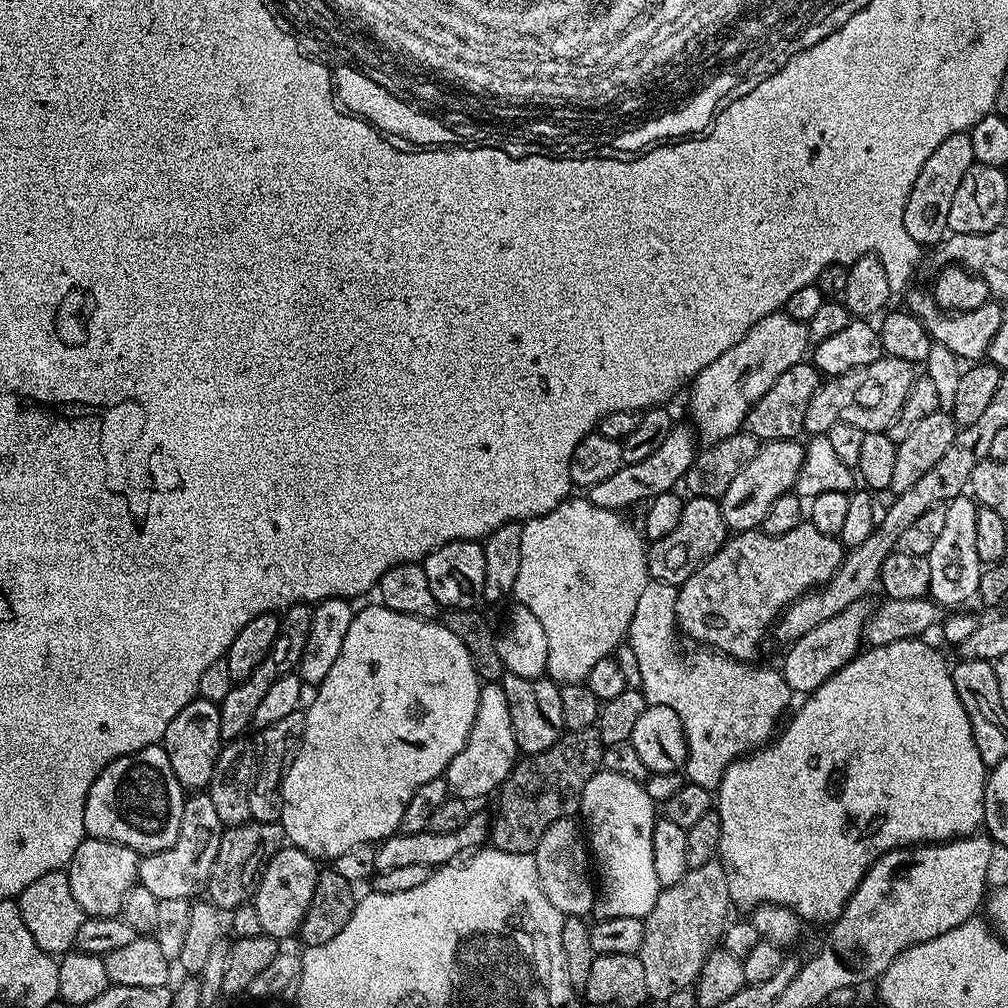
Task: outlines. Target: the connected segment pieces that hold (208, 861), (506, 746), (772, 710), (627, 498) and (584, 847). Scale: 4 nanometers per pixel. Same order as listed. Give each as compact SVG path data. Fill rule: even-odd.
M200 790L189 795L184 802L182 826L174 846L161 852L149 852L141 859L138 883L146 886L156 900L182 898L191 901L199 897L207 889L210 870L214 870L214 858L218 858L218 846L224 830L225 826L218 818L207 791Z
M484 682L480 685L478 698L478 714L474 718L474 726L470 730L470 738L466 738L466 746L454 754L450 766L444 771L443 777L448 782L449 793L457 800L475 802L483 796L491 797L515 766L518 759L518 749L514 742L514 726L510 726L510 706L506 702L506 690L502 690L499 682Z
M649 580L643 587L628 627L626 642L634 650L640 672L640 689L647 705L667 706L678 715L687 738L688 756L684 774L689 783L715 791L725 770L735 760L761 747L772 735L773 728L784 708L794 698L779 669L754 668L755 665L735 660L712 648L691 645L683 651L676 636L677 587L673 584Z
M673 423L665 441L654 450L648 458L633 464L625 463L623 467L606 478L586 488L586 498L594 506L602 506L611 512L620 512L631 504L643 505L653 500L658 494L671 492L683 481L684 475L690 470L690 466L696 461L698 451L698 437L691 423ZM697 444L697 445L696 445ZM677 484L677 485L676 485Z
M572 818L554 822L554 826L550 826L546 834L542 834L542 842L538 842L534 853L538 866L538 882L546 898L550 898L550 903L564 913L565 917L587 917L595 909L598 895L590 848L586 843L586 836L581 825L579 823L576 825L576 822Z

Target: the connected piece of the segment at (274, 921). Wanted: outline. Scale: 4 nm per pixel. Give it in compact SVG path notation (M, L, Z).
M285 846L278 854L274 854L274 858L270 858L260 875L260 885L256 887L254 897L263 935L273 936L275 940L284 942L287 941L287 936L295 937L299 933L320 871L317 861L307 856L301 848Z

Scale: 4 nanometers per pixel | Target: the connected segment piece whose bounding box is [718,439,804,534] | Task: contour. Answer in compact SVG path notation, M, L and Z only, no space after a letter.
M799 439L761 443L750 466L746 466L746 470L742 470L742 474L738 474L734 482L730 482L730 490L726 490L726 494L718 501L729 533L739 534L759 529L772 503L795 489L803 461L804 444Z

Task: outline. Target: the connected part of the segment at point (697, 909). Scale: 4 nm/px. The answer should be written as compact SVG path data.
M719 859L706 862L706 866L689 868L688 873L674 886L661 888L654 902L654 910L643 917L646 938L642 938L642 946L638 953L646 973L646 990L654 1001L669 1000L674 994L691 989L695 985L698 974L711 954L712 949L721 943L726 925L729 923L728 908L733 907L730 898L730 886L726 882L726 870Z

